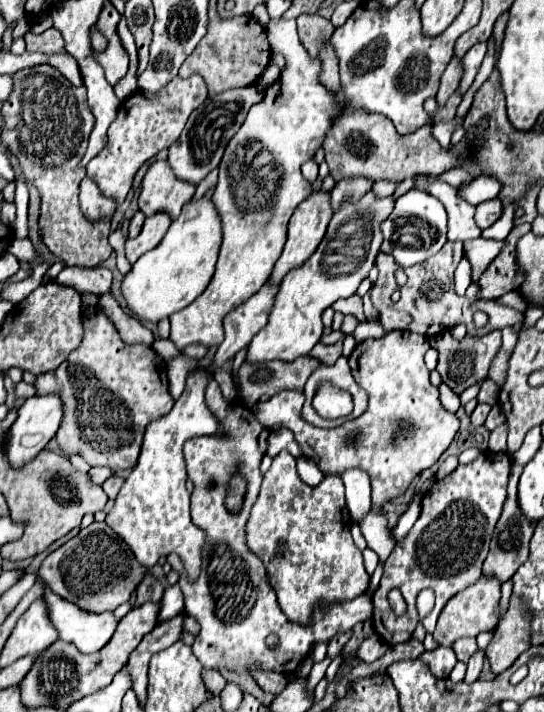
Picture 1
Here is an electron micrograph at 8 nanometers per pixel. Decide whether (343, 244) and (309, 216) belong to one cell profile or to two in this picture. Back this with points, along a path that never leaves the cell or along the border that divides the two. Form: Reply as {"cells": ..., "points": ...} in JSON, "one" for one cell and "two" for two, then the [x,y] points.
{"cells":"two","points":[[279,286],[282,279],[292,269],[302,266],[314,254],[317,246],[321,243],[321,238],[324,238],[325,230],[328,228],[333,212]]}

